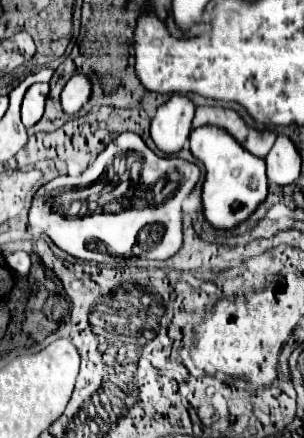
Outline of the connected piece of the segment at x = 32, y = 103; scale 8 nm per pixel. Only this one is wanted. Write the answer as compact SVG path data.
M34 84L28 88L24 102L22 102L22 122L26 128L34 126L42 118L48 92L50 92L48 84Z

